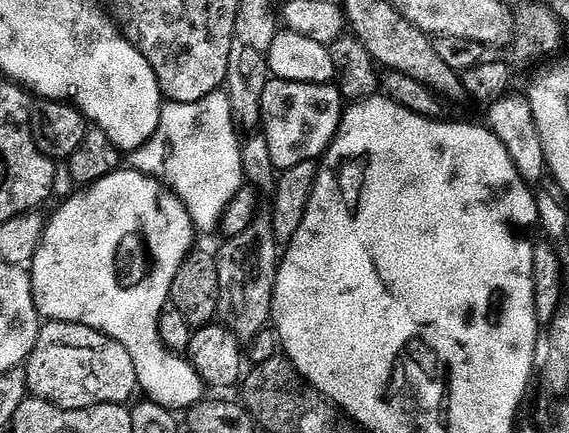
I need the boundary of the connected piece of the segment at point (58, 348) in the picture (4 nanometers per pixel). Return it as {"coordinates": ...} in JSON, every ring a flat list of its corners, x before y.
{"coordinates":[[47,320,45,324,39,328,38,338,36,339,36,347,30,353,30,358,25,363,26,371,26,387,27,390,37,400,48,401,51,405,58,406,59,409,90,409,93,405,126,405,129,402,129,397,133,393,139,392,138,388,138,376,136,375,136,367,134,366,134,353,131,350,126,349,118,341,112,340,111,337,106,336,101,329,89,329,83,325,77,325,76,323,68,323,67,321,52,321]]}

